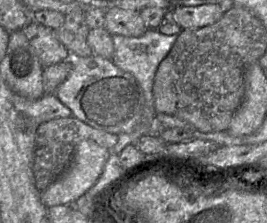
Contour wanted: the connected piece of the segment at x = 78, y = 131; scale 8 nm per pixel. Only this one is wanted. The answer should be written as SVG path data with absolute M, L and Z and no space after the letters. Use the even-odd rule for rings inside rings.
M74 116L55 118L38 127L33 157L33 173L38 190L44 191L67 170L77 145L83 140L91 140L108 150L113 150L118 142L118 135L95 129Z

